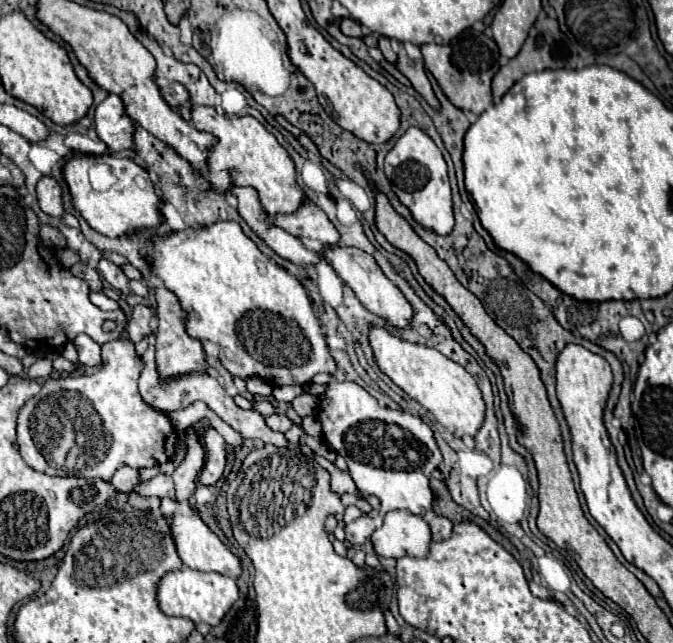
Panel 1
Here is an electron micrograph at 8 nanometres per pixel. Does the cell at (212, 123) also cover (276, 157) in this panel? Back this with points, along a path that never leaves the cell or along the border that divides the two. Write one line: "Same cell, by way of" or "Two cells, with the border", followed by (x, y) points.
Same cell, by way of (260, 147)

